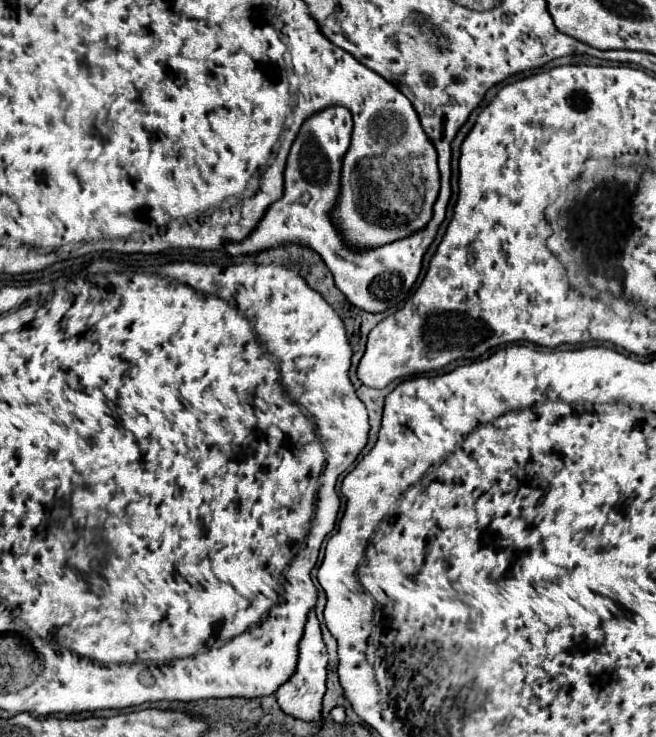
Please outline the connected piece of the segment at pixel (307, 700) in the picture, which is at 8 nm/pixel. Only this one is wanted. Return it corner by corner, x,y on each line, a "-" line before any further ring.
312,609
308,613
304,637
302,637
300,649
298,649
298,667
296,667
294,675
284,685
280,685
280,689
276,691
278,705
282,707
284,713
294,715
296,719
306,719
306,721
318,721
320,719
322,697
326,693
326,665
328,665
328,653
326,653
326,645
322,641
316,611

